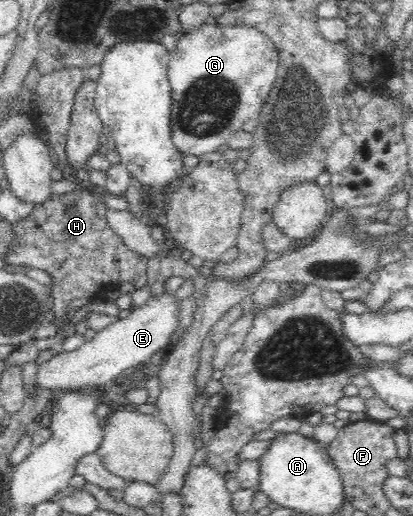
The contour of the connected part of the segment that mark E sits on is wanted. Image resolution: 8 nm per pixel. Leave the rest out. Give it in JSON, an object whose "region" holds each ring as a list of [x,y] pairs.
{"region":[[[164,293],[160,299],[150,299],[144,307],[131,312],[125,319],[119,319],[103,331],[96,334],[94,339],[86,341],[76,351],[60,353],[52,357],[46,363],[40,364],[35,375],[36,387],[48,390],[58,396],[66,390],[81,390],[88,388],[102,389],[120,379],[120,373],[124,373],[129,367],[139,367],[140,364],[149,363],[167,353],[170,349],[171,335],[176,331],[178,324],[179,305],[170,293]]]}

